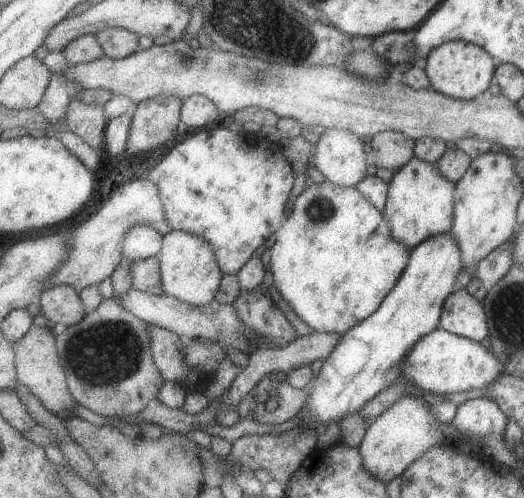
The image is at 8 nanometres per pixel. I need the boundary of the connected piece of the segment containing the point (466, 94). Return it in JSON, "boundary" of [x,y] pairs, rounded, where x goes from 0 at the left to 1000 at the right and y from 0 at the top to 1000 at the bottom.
{"boundary":[[[863,80],[815,106],[809,147],[819,179],[872,201],[899,201],[929,185],[947,124],[918,94],[880,80]]]}

